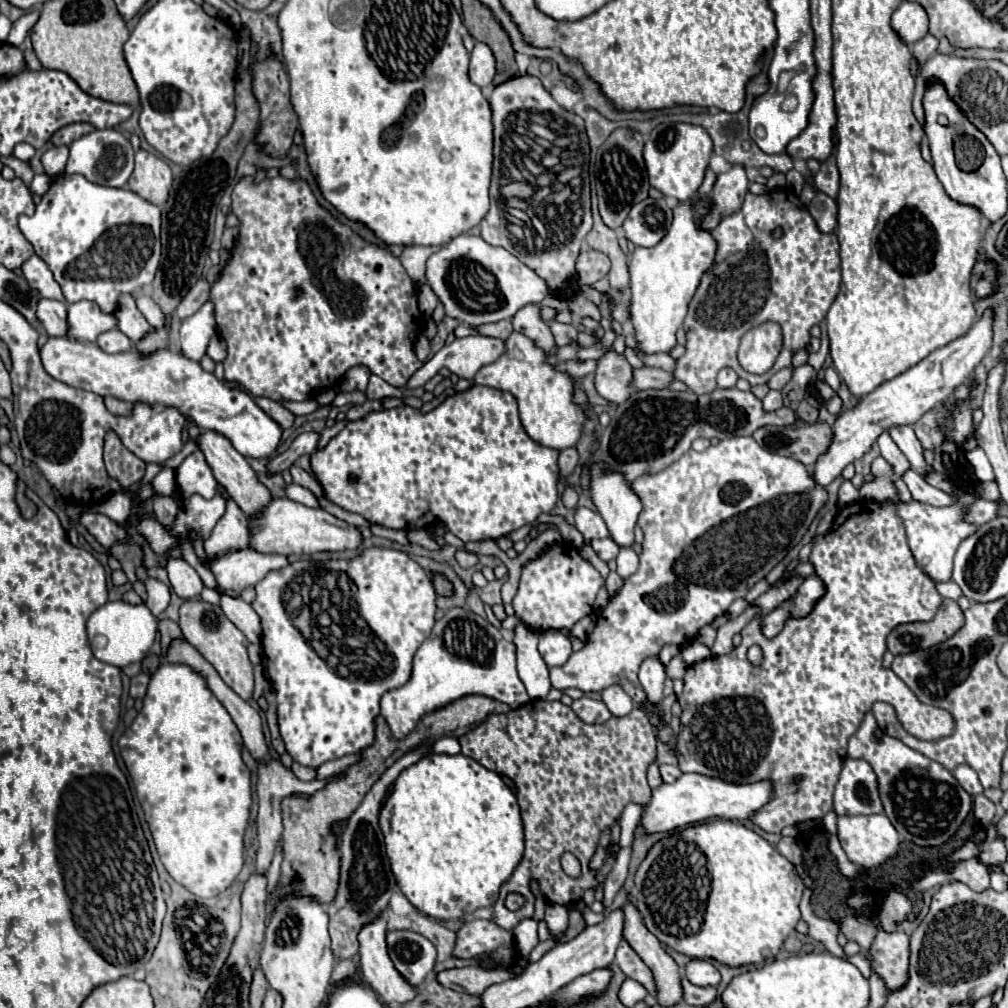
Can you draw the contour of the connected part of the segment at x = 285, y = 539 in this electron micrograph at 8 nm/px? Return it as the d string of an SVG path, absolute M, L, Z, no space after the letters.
M274 498L254 520L250 520L252 548L266 554L318 554L354 550L362 544L362 534L356 526L338 520L322 508L308 508L290 498Z

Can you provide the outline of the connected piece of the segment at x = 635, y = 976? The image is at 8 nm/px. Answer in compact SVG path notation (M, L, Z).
M626 940L620 942L618 950L616 950L616 964L618 968L632 980L640 982L650 996L656 998L656 984L652 978L652 972L648 970L648 966L640 960L640 956L630 948L630 944Z

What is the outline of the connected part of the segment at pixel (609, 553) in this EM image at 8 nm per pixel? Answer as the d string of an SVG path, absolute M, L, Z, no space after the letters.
M612 538L592 540L592 542L590 542L590 546L594 548L594 552L596 552L596 554L598 554L598 556L600 556L604 562L608 562L608 560L616 558L616 554L618 554L618 550L620 550Z

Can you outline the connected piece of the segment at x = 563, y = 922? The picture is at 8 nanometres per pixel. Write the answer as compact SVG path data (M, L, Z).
M548 904L544 920L548 924L548 930L550 930L552 938L558 942L568 928L568 910L560 904Z

